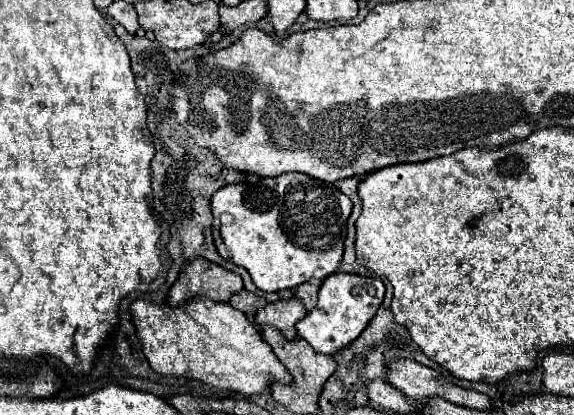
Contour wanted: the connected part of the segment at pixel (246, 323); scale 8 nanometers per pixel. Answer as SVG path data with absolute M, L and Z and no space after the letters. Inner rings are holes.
M140 298L132 304L132 316L134 316L136 330L138 330L138 338L142 342L142 350L156 374L200 380L220 390L238 392L242 398L268 392L272 382L294 384L292 374L284 370L284 364L276 358L276 354L262 340L256 324L244 312L232 308L230 304L212 302L208 298L196 298L180 308L172 308L172 306L158 306L158 304L152 304Z

